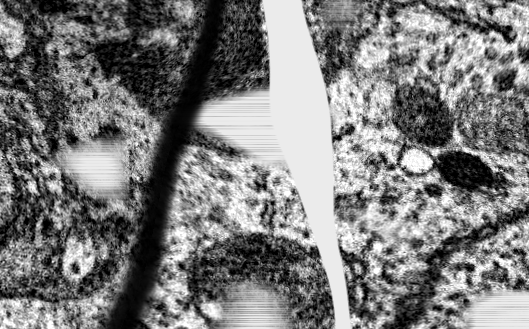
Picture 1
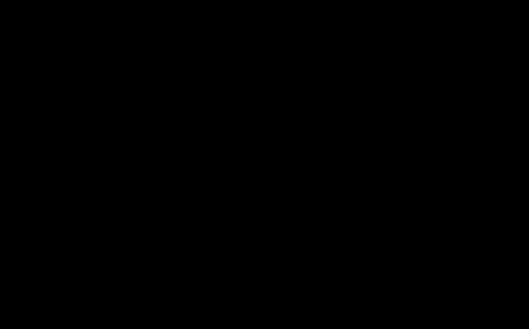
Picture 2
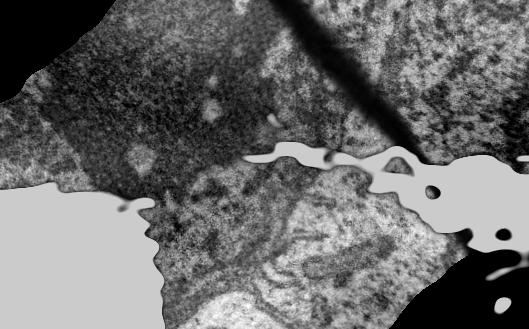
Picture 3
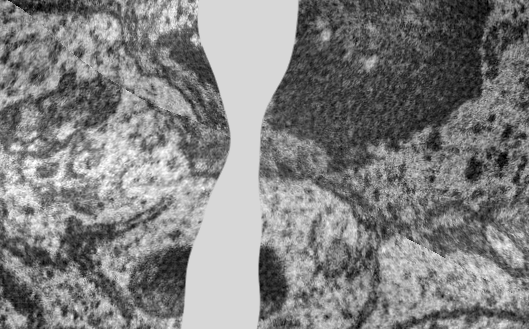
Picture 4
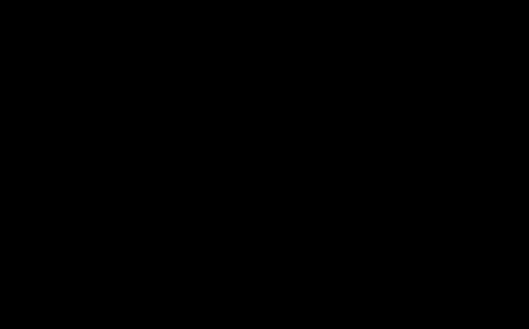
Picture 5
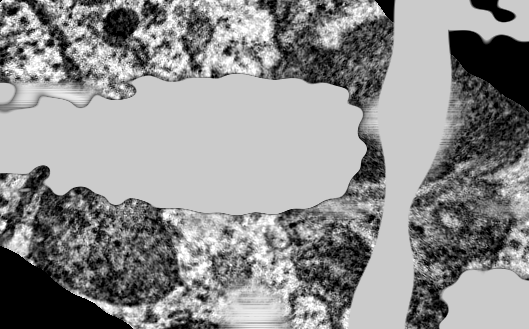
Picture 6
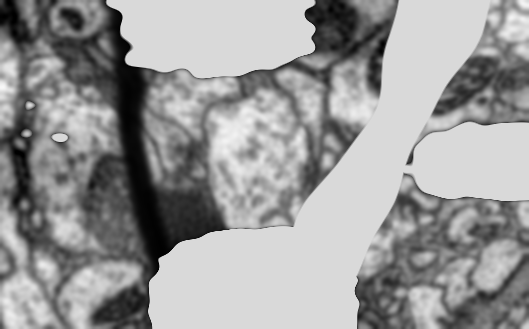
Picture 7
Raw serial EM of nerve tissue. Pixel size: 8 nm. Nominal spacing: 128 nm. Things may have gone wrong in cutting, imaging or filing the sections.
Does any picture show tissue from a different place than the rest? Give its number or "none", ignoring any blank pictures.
7

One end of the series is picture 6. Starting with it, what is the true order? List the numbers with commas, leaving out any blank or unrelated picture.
6, 1, 4, 3

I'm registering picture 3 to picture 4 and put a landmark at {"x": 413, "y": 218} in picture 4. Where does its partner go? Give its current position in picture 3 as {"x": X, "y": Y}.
{"x": 206, "y": 268}

